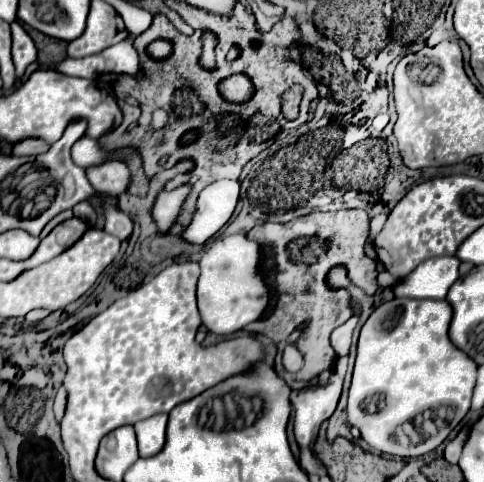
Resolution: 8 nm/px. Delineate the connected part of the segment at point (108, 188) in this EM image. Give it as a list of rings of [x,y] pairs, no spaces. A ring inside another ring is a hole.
[[[106,161],[100,165],[86,167],[86,177],[92,183],[92,187],[104,195],[118,195],[130,183],[128,167],[116,161]]]

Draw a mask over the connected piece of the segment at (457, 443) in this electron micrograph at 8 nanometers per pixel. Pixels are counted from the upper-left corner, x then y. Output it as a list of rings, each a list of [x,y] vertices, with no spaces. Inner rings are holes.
[[[460,431],[460,433],[458,433],[458,437],[456,437],[456,439],[452,439],[452,441],[446,445],[446,449],[444,449],[444,457],[446,457],[446,461],[448,461],[448,463],[458,463],[464,441],[466,441],[466,431]]]

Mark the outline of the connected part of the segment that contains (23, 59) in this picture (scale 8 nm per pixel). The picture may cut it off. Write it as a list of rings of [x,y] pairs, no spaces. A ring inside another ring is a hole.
[[[18,21],[12,23],[12,59],[16,67],[16,77],[22,77],[26,67],[36,61],[36,47],[30,35],[22,29]]]

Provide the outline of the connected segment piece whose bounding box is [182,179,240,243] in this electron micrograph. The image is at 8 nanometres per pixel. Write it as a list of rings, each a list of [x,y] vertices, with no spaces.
[[[216,181],[208,185],[196,205],[196,213],[192,223],[184,231],[184,239],[190,243],[206,243],[212,239],[232,217],[238,203],[240,183],[238,181]]]

